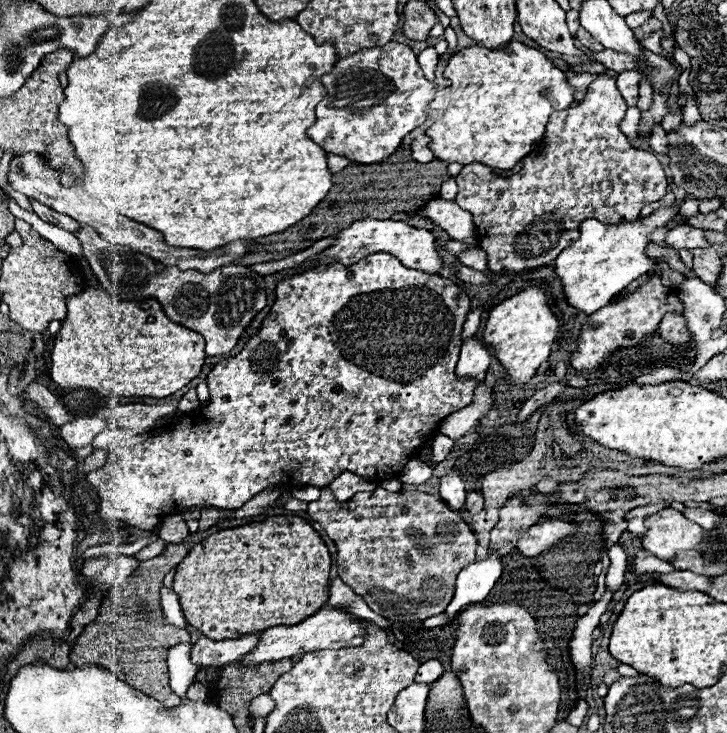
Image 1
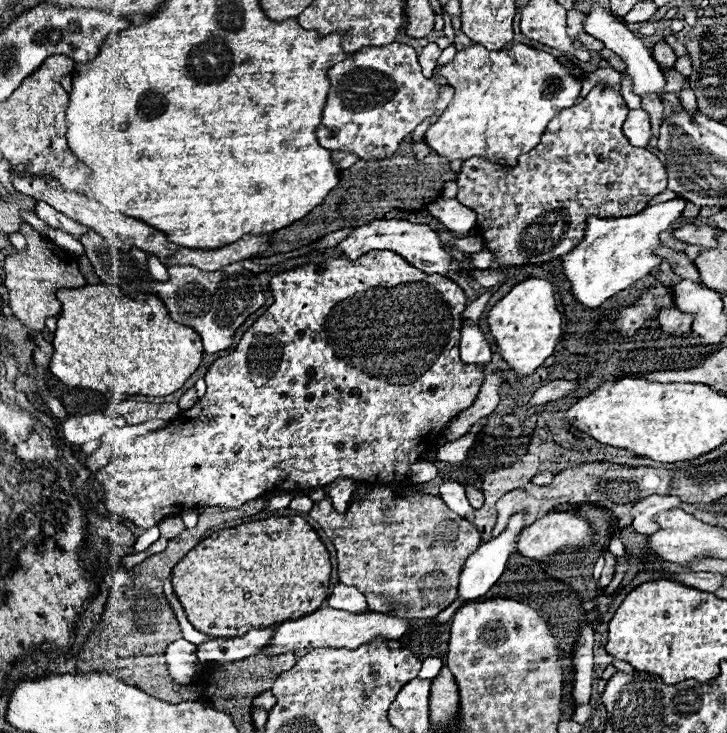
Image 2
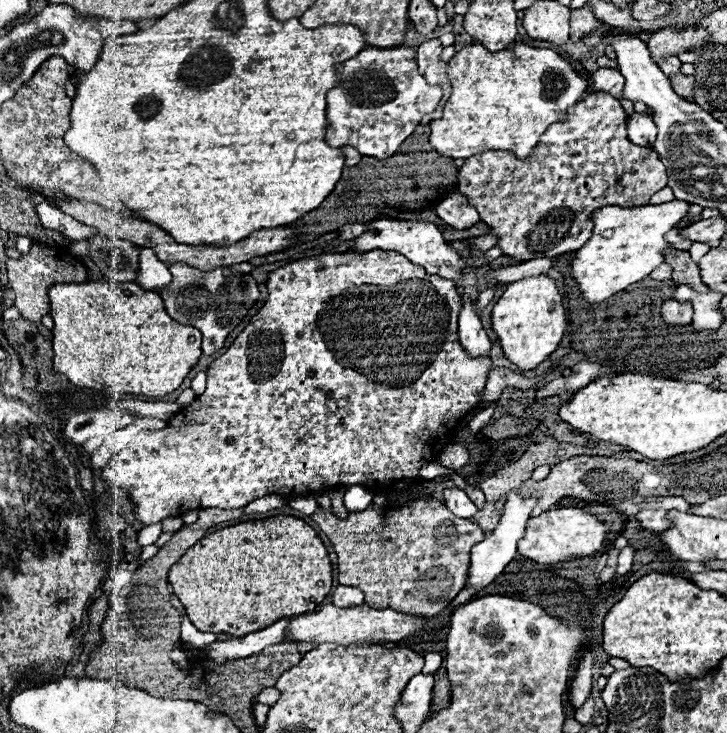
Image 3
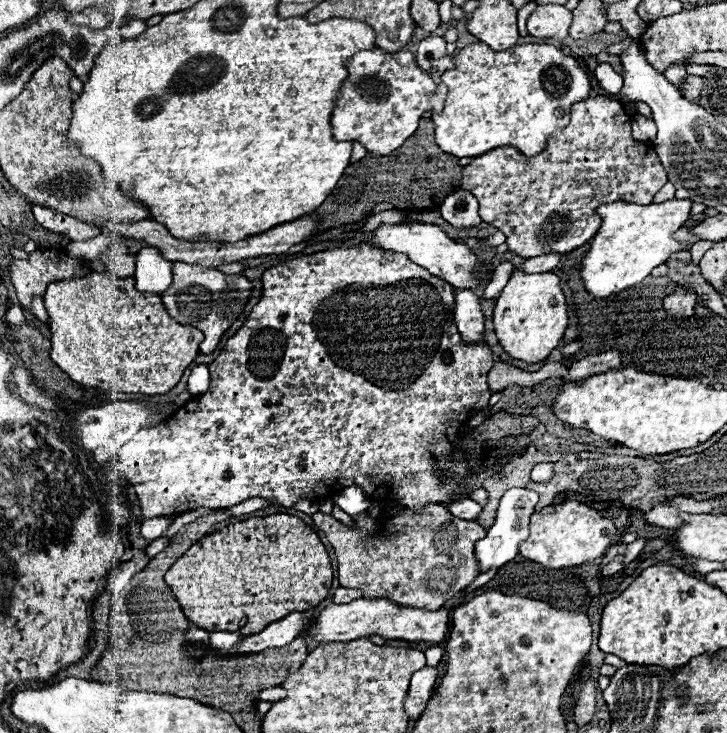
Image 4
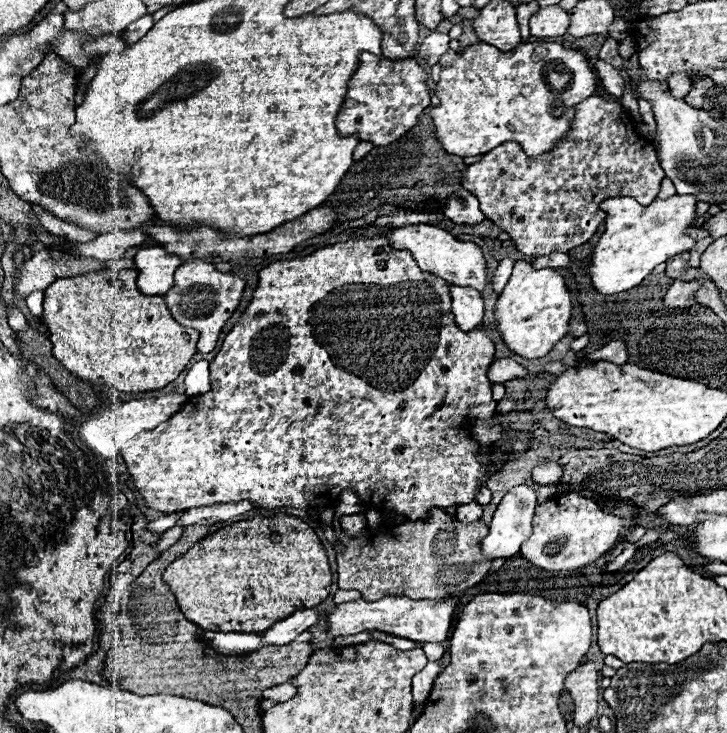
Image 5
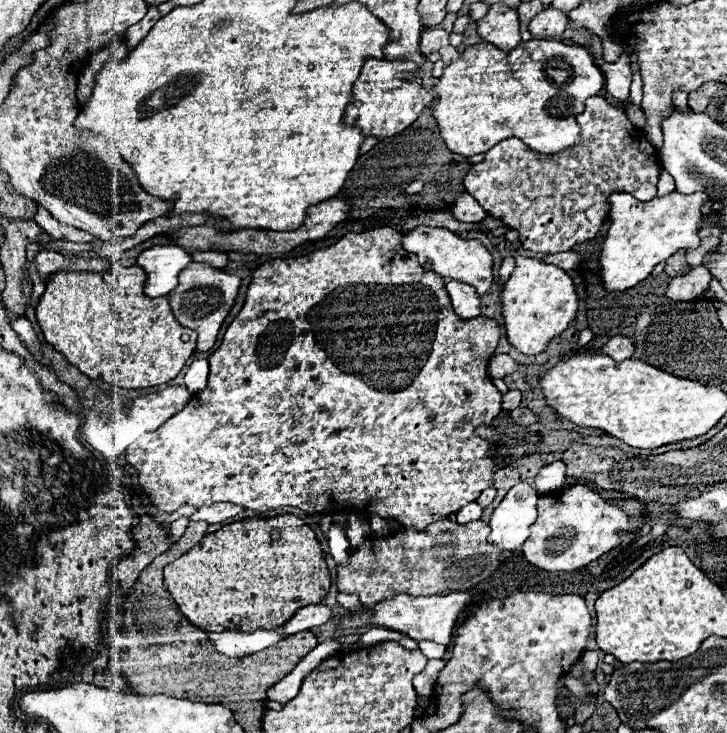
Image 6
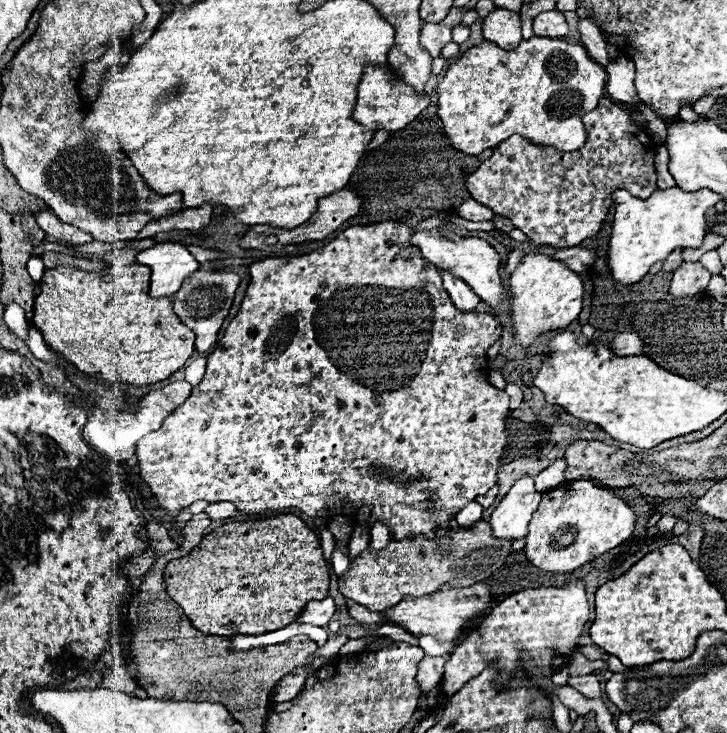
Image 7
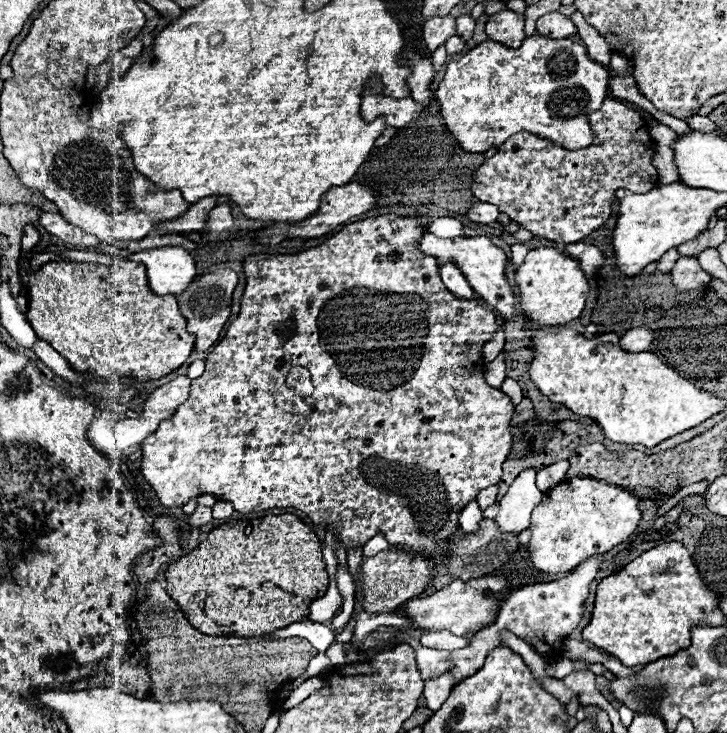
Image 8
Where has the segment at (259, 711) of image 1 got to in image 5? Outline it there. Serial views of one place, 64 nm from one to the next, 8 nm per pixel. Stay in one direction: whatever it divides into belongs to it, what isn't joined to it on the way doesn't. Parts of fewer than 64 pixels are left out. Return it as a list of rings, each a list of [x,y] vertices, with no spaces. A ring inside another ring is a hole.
[[[290,682],[272,686],[272,688],[268,688],[268,690],[262,692],[264,700],[274,700],[274,702],[284,702],[284,700],[288,700],[292,696],[294,696],[294,684],[290,684]]]

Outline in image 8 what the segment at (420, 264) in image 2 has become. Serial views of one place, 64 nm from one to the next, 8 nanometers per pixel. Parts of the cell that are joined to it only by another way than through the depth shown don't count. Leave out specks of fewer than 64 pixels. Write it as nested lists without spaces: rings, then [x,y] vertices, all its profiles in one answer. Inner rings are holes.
[[[424,232],[420,238],[420,250],[432,258],[436,258],[440,264],[456,264],[462,274],[466,276],[468,284],[474,288],[474,292],[492,308],[496,310],[502,318],[516,318],[516,306],[514,306],[514,290],[508,284],[504,270],[506,270],[506,254],[494,246],[488,238],[484,236],[474,236],[474,238],[436,238],[432,232]]]

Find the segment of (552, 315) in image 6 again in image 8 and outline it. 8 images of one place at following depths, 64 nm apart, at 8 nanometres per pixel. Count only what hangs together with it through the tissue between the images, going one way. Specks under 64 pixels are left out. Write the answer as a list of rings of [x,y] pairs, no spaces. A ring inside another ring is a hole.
[[[544,246],[528,252],[524,264],[516,270],[516,286],[520,294],[520,316],[526,320],[528,328],[568,324],[580,316],[588,296],[588,282],[578,262],[556,248]]]

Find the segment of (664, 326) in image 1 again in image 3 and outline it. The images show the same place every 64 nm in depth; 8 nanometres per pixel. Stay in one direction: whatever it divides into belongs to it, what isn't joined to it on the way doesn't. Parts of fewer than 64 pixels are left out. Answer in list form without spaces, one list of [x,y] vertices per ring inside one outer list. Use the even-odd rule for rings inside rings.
[[[666,300],[662,304],[662,318],[668,326],[686,326],[692,322],[692,306],[690,304],[680,304],[676,300]]]

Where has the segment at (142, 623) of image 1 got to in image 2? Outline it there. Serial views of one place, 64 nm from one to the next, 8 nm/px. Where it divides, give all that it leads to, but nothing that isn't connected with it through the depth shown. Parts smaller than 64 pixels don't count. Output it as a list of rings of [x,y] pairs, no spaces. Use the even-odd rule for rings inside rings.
[[[200,508],[198,526],[192,530],[184,530],[184,522],[180,516],[166,518],[158,524],[160,534],[166,540],[170,540],[168,548],[160,554],[146,558],[142,564],[134,566],[132,582],[126,584],[124,588],[118,588],[116,592],[110,592],[110,598],[104,606],[102,620],[86,638],[86,642],[82,644],[82,650],[76,654],[76,666],[80,672],[108,672],[120,678],[122,682],[136,686],[142,692],[170,704],[176,704],[182,700],[196,700],[196,696],[190,690],[180,694],[178,686],[170,678],[164,654],[168,644],[182,638],[182,628],[178,626],[178,620],[174,618],[172,610],[158,600],[166,600],[162,586],[164,586],[164,580],[172,574],[172,568],[180,562],[180,558],[202,540],[206,530],[228,520],[238,520],[236,510]]]

